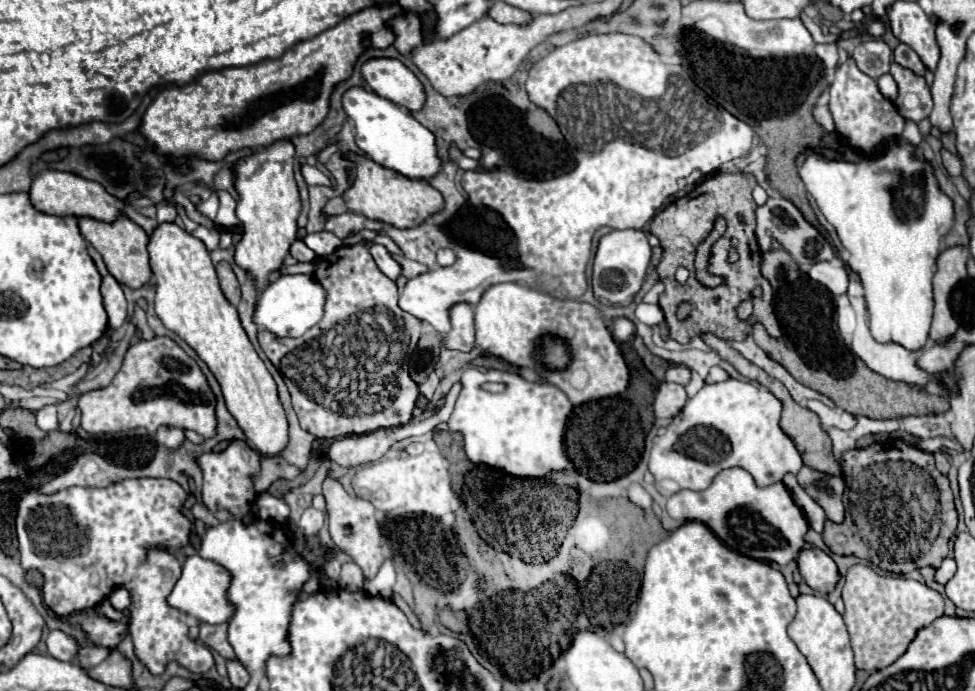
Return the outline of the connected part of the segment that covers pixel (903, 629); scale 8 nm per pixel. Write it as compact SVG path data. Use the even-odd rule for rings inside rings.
M857 564L847 570L845 586L841 592L845 602L845 626L859 670L881 670L905 654L919 628L929 626L943 616L941 594L933 588L902 575L880 575L869 566Z

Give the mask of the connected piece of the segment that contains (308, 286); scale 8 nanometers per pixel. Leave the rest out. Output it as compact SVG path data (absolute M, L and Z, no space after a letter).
M279 276L275 282L269 282L269 286L259 294L253 312L253 322L279 338L303 336L311 326L315 326L323 318L323 304L325 292L313 276Z

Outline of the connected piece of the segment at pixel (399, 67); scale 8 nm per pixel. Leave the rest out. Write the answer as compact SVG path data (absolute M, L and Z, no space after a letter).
M371 58L363 62L361 74L379 96L415 112L423 108L423 86L415 74L397 58Z

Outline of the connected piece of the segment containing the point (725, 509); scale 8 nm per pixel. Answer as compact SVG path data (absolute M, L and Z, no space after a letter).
M727 468L721 470L709 488L705 490L681 490L667 500L665 510L671 518L687 522L699 520L709 526L715 536L729 546L731 550L765 562L787 564L797 558L805 544L805 534L809 524L793 502L789 490L783 482L759 488L753 476L743 468Z

